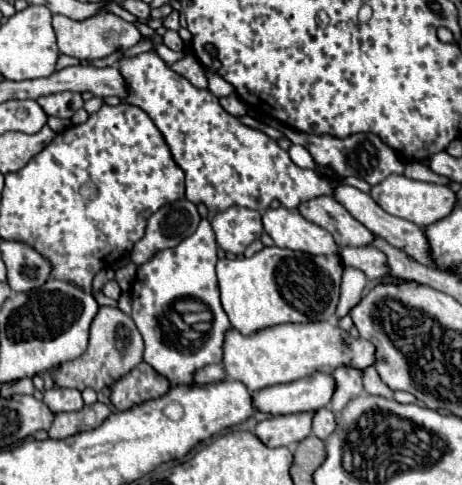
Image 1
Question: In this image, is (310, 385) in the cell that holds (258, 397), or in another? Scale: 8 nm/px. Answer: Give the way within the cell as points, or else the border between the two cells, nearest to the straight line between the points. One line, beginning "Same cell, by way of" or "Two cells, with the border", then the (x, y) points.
Same cell, by way of (284, 392)

